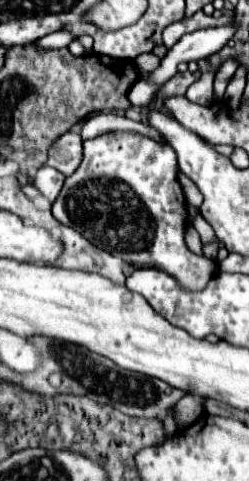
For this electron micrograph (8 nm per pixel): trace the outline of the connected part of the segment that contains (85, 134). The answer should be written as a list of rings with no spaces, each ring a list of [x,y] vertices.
[[[96,113],[92,115],[90,119],[86,119],[82,123],[82,129],[80,129],[80,137],[82,139],[94,139],[106,131],[138,131],[142,135],[148,135],[156,141],[162,141],[158,139],[156,131],[152,131],[152,127],[148,125],[140,125],[136,121],[130,121],[128,117],[124,115],[116,115],[116,113]]]

